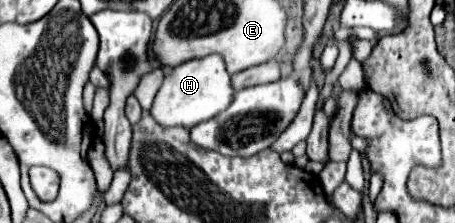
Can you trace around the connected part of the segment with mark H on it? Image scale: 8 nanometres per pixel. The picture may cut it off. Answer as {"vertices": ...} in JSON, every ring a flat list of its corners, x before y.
{"vertices":[[209,55,203,59,191,59,175,69,171,69,155,95,151,105,151,115,161,127,185,127,191,129,201,121,213,119,217,113,229,107,233,97,231,77,219,55]]}

